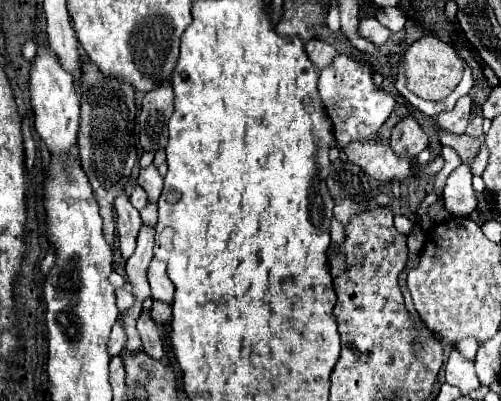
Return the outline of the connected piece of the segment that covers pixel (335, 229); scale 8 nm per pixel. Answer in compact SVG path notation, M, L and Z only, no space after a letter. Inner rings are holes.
M335 217L332 218L330 226L331 242L335 246L339 246L345 240L344 228Z

